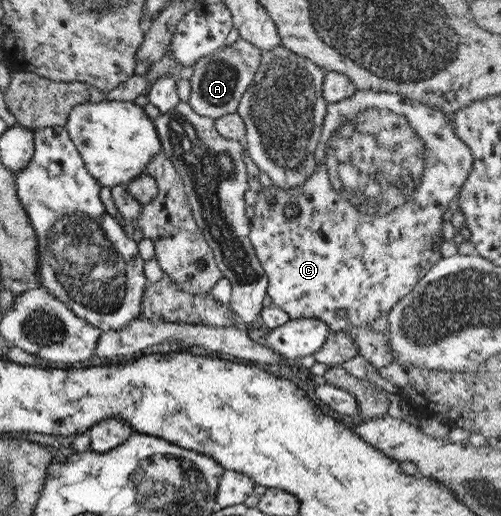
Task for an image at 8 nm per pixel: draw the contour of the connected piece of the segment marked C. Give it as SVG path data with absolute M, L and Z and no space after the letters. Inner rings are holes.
M354 91L344 100L325 103L325 115L321 122L321 131L317 145L313 150L314 161L317 165L298 186L281 189L276 185L262 187L257 192L256 200L253 204L253 217L249 223L249 242L254 248L256 259L266 276L266 292L270 297L271 305L286 312L290 320L318 319L327 324L329 332L344 331L347 326L358 326L359 324L371 324L378 317L386 317L388 312L400 298L408 295L411 288L422 279L432 265L438 263L441 254L438 252L441 242L440 222L442 214L447 209L448 202L454 199L459 193L460 187L464 184L468 173L473 165L473 158L470 149L456 136L453 123L446 115L438 109L432 110L430 107L420 108L419 102L414 102L411 98L402 98L398 93L387 93L378 91ZM401 112L412 112L412 118L404 118ZM275 197L276 206L270 210L268 199ZM294 204L298 212L295 217L286 218L282 214L285 206ZM338 310L345 310L344 316L336 316Z

